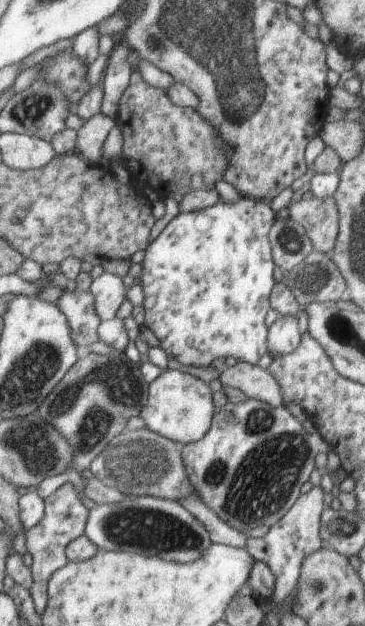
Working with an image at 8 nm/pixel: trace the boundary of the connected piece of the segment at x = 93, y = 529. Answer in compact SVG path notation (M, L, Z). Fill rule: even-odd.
M132 496L112 505L90 504L84 534L105 551L136 551L192 563L210 547L208 531L182 505L164 498Z

